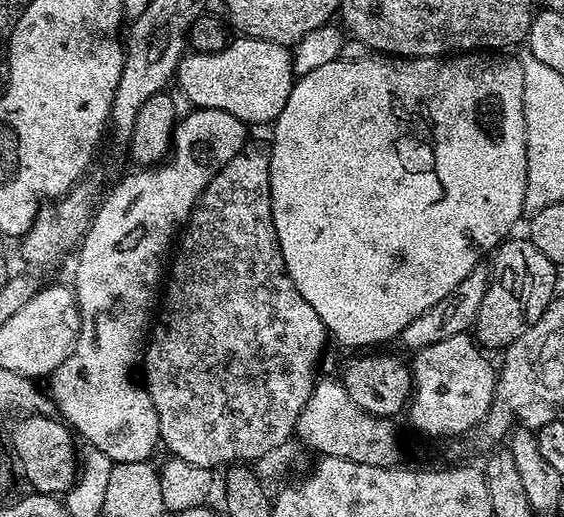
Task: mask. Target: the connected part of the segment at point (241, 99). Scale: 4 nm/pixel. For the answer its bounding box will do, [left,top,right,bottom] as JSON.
[177,36,296,127]

